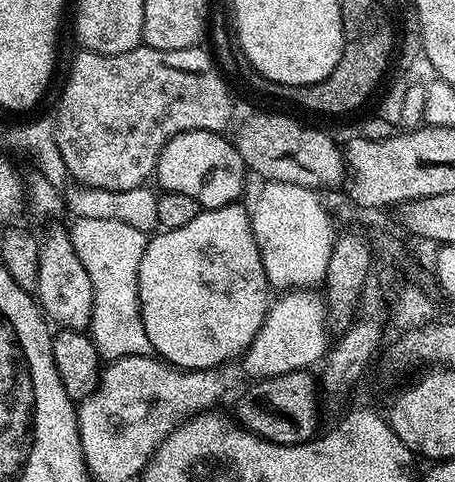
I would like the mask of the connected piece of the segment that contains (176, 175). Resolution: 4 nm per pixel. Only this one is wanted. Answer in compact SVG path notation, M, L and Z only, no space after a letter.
M188 131L179 133L165 142L164 149L157 158L157 170L155 172L155 183L162 192L187 193L187 197L195 197L197 204L202 209L210 207L228 207L236 204L245 187L245 175L247 168L241 160L240 153L232 142L225 140L224 134L215 131Z

